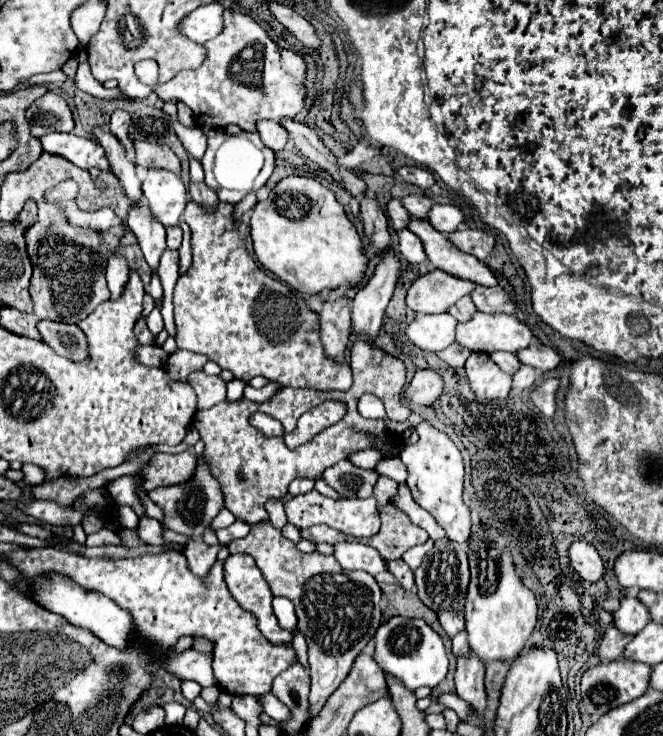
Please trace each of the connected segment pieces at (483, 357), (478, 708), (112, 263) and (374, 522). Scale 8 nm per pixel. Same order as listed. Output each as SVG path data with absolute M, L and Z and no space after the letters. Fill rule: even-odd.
M473 352L465 362L465 372L471 384L471 390L477 398L483 400L503 400L511 390L511 376L501 372L489 354Z
M473 652L469 660L465 658L457 660L457 670L455 670L457 696L463 698L477 716L481 716L487 706L483 678L485 678L485 664L481 664L481 660Z
M114 254L107 259L105 266L105 277L111 295L121 294L129 276L127 260L118 254Z
M311 490L307 494L295 496L285 504L285 512L287 512L287 520L291 524L295 524L297 528L309 528L315 524L327 524L331 528L337 528L345 534L351 534L355 538L367 538L379 532L379 514L377 514L377 502L375 498L341 498L341 500L333 500L327 498L323 494L319 494L317 490Z

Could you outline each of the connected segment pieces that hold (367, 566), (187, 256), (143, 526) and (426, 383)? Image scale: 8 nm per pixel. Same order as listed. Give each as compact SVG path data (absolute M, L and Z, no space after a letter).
M357 540L355 542L337 542L337 544L333 544L333 548L335 548L333 556L345 570L365 570L373 576L377 572L387 570L385 560L379 556L379 552L375 548L369 548L363 542L357 542Z
M181 222L183 228L183 244L179 248L179 276L183 276L189 266L193 264L193 254L191 254L191 230L185 222Z
M143 516L143 518L139 518L139 524L137 524L137 534L139 534L139 538L145 542L145 544L165 544L163 542L163 538L161 538L161 524L157 522L157 520L153 520L153 518L147 518L147 516Z
M417 370L405 388L405 400L415 406L431 406L443 392L443 380L435 370Z

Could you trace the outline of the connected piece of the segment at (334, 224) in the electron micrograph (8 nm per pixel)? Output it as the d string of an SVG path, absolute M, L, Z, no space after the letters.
M299 176L279 180L269 198L253 206L249 226L261 266L299 292L317 294L323 288L335 290L345 280L353 286L367 268L367 258L361 254L363 244L353 222L345 216L335 194L317 180Z

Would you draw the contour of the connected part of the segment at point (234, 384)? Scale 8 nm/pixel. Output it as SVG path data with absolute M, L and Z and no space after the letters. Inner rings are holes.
M233 378L231 382L227 382L227 400L241 400L243 396L243 388L245 388L245 382L243 380L237 380Z

